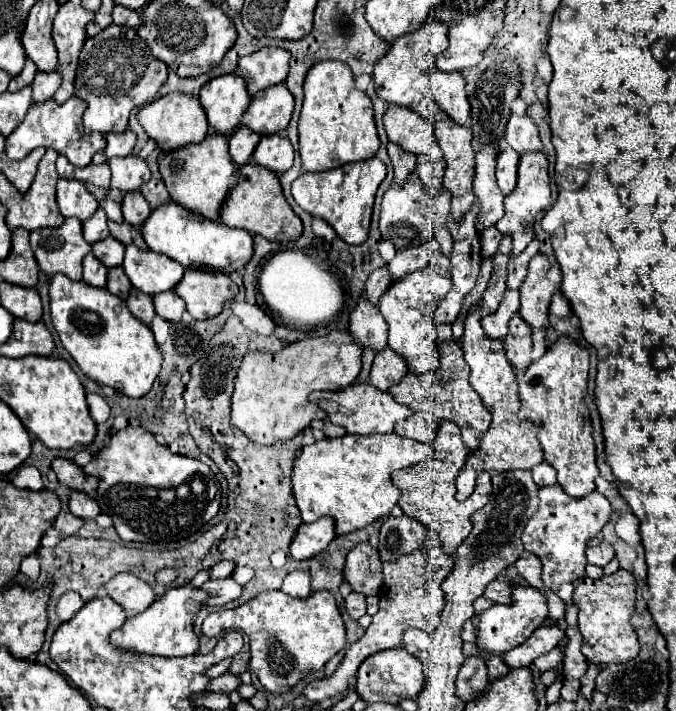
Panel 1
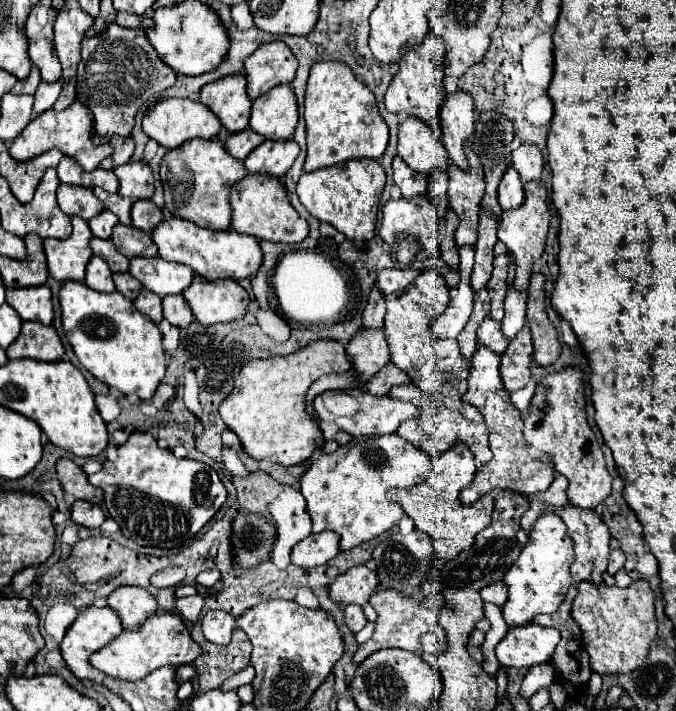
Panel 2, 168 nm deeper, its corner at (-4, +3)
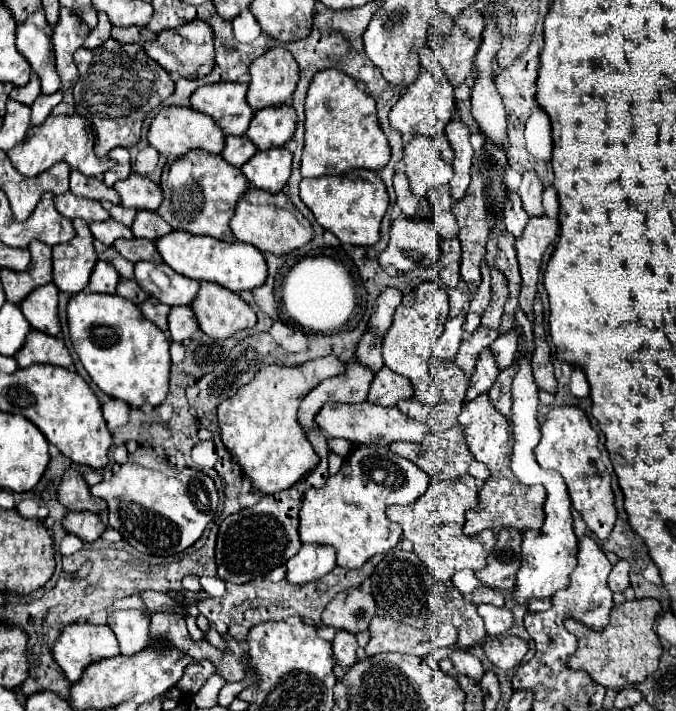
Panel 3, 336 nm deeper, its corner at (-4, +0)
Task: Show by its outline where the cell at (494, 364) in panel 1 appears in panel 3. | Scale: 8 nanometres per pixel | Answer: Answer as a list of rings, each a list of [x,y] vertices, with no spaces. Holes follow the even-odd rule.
[[[480,394],[470,402],[464,402],[458,420],[466,428],[466,440],[470,444],[470,452],[476,460],[484,462],[490,468],[490,480],[478,492],[478,504],[466,512],[466,534],[478,534],[480,528],[480,512],[490,512],[490,524],[494,530],[502,526],[518,528],[520,532],[526,528],[538,530],[544,524],[544,502],[546,490],[542,486],[524,486],[518,484],[516,476],[510,472],[510,456],[512,456],[512,436],[510,424],[504,414],[490,402],[488,394]]]

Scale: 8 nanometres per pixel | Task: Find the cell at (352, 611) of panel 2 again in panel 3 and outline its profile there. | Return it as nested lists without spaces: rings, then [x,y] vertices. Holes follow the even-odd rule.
[[[336,630],[336,636],[332,640],[332,650],[334,650],[334,660],[340,666],[352,666],[356,662],[356,636],[352,632]]]

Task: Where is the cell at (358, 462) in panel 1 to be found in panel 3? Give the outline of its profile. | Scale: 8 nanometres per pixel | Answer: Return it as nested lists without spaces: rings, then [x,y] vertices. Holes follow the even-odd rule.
[[[362,444],[356,446],[342,462],[338,474],[328,476],[326,484],[322,488],[308,488],[304,492],[302,508],[300,508],[300,540],[308,542],[302,544],[300,550],[286,562],[286,578],[292,584],[306,584],[312,580],[320,580],[324,574],[328,574],[336,564],[342,568],[360,568],[368,558],[374,554],[386,552],[398,544],[402,538],[402,526],[392,522],[386,516],[386,506],[390,504],[412,504],[430,484],[430,476],[412,464],[410,460],[390,452],[388,446],[374,446],[374,444]]]

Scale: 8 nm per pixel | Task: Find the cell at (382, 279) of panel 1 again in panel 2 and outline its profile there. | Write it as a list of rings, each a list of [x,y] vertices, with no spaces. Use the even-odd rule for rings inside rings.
[[[374,287],[370,291],[368,297],[368,305],[364,309],[364,317],[362,317],[362,327],[368,329],[382,329],[384,327],[384,313],[386,313],[386,303],[382,293]]]

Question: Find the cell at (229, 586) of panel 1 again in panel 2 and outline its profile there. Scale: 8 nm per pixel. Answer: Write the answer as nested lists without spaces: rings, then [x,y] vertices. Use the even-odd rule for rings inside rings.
[[[196,593],[196,595],[192,595],[192,597],[176,599],[176,601],[174,601],[174,609],[176,609],[186,621],[196,623],[198,617],[200,617],[200,609],[202,609],[204,601],[206,601],[206,597],[202,597],[202,595]]]

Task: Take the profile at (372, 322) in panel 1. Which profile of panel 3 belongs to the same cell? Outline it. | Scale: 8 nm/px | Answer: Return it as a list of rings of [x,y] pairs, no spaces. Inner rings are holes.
[[[358,360],[346,366],[344,376],[322,380],[300,404],[298,420],[302,426],[314,426],[314,416],[326,402],[344,402],[344,404],[358,404],[366,400],[368,388],[374,380],[374,372],[360,364]]]

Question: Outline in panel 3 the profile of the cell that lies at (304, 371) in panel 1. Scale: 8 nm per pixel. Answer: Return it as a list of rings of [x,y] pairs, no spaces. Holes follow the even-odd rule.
[[[324,356],[300,366],[270,364],[258,370],[252,382],[242,386],[234,398],[218,406],[218,424],[224,446],[236,456],[242,470],[252,478],[252,486],[264,494],[290,488],[318,464],[310,440],[298,426],[298,406],[302,398],[324,378],[344,372],[344,362],[336,356]]]

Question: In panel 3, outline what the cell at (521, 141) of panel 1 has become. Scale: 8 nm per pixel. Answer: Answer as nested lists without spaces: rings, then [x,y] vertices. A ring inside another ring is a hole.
[[[524,172],[522,174],[522,184],[518,188],[518,194],[522,198],[524,210],[530,216],[544,216],[544,208],[542,208],[542,192],[544,192],[544,184],[542,180],[536,176],[536,172]]]

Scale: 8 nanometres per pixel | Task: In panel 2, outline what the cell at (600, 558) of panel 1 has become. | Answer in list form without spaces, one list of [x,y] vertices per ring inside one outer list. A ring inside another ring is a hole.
[[[620,549],[612,551],[610,553],[610,563],[608,563],[608,575],[616,575],[624,567],[624,561],[626,561],[626,557]]]

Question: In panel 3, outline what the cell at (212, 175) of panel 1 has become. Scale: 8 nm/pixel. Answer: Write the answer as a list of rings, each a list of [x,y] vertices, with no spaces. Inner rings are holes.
[[[190,150],[188,154],[170,162],[162,172],[162,194],[164,200],[156,212],[138,210],[136,220],[132,224],[132,232],[136,238],[156,240],[174,230],[186,230],[190,234],[204,234],[224,242],[234,242],[234,234],[228,226],[234,216],[234,206],[238,198],[248,190],[248,180],[240,168],[228,164],[220,154],[210,154],[204,150]]]

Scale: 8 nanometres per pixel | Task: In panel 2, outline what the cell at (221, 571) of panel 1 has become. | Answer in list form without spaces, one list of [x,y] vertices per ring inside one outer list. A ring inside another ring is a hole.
[[[202,571],[196,577],[196,583],[202,587],[214,587],[218,581],[220,581],[220,573],[216,573],[216,571]]]

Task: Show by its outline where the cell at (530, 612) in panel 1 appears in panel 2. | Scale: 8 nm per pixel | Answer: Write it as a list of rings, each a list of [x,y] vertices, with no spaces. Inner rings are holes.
[[[550,509],[542,513],[528,533],[528,543],[516,563],[508,569],[504,583],[508,587],[508,601],[502,607],[504,619],[510,627],[526,625],[540,613],[554,613],[564,601],[570,579],[570,565],[574,563],[574,541],[566,535],[564,521]]]

